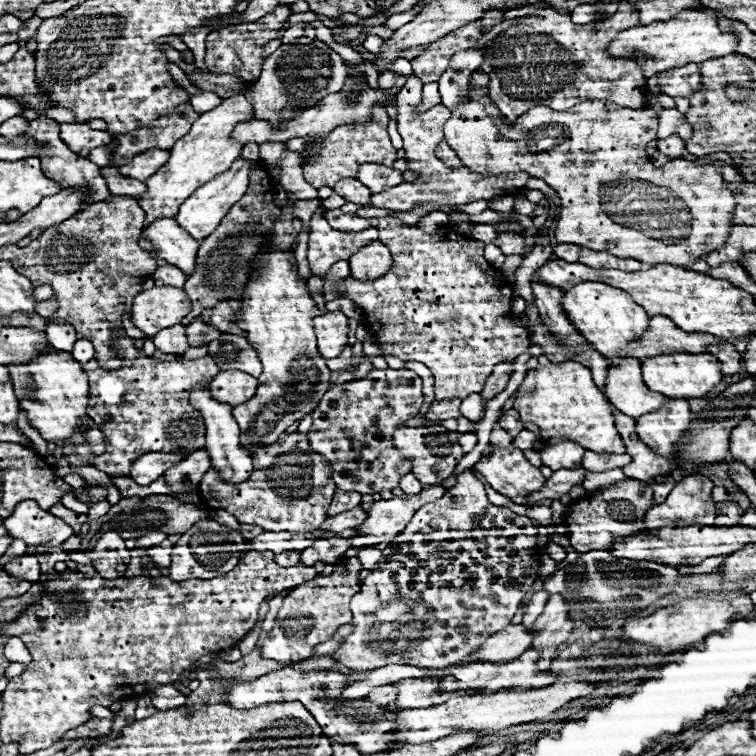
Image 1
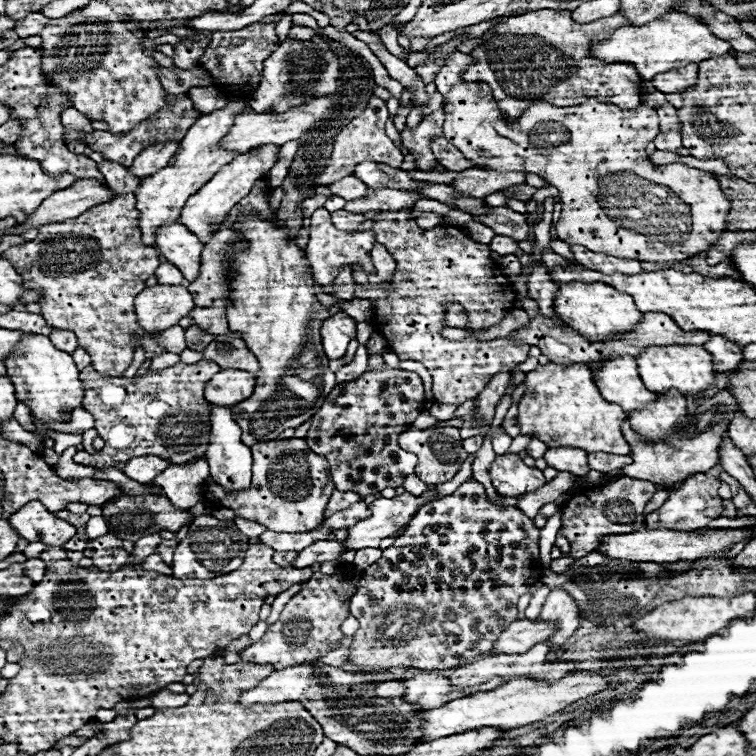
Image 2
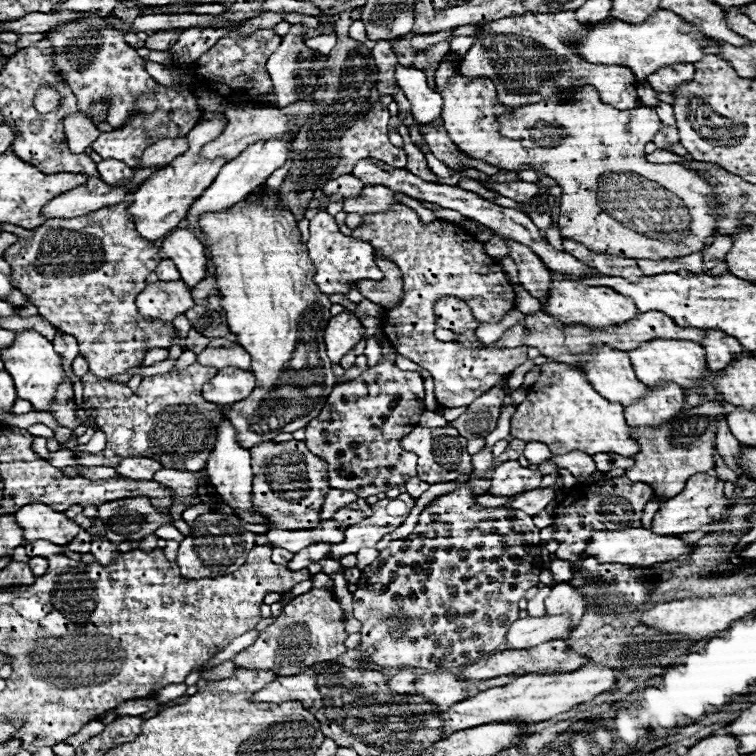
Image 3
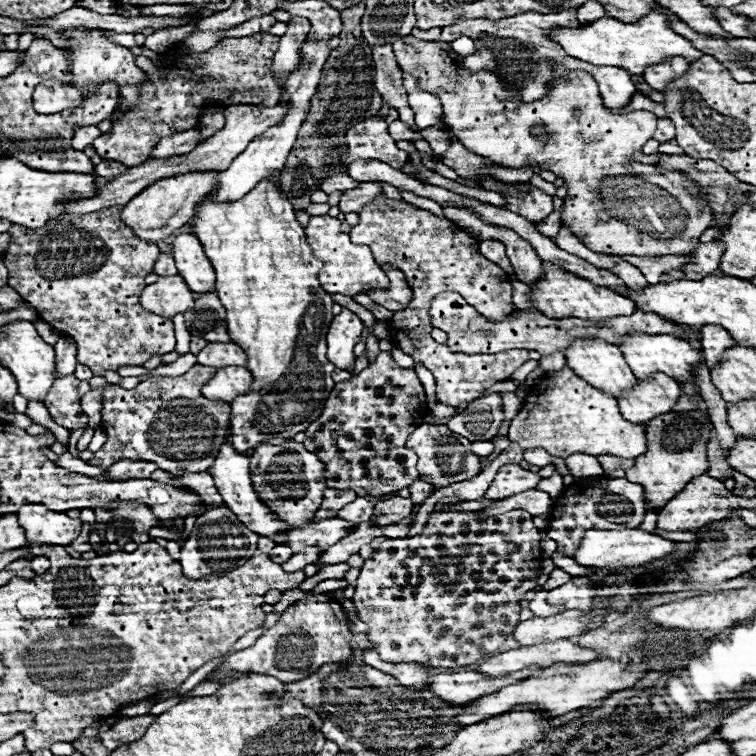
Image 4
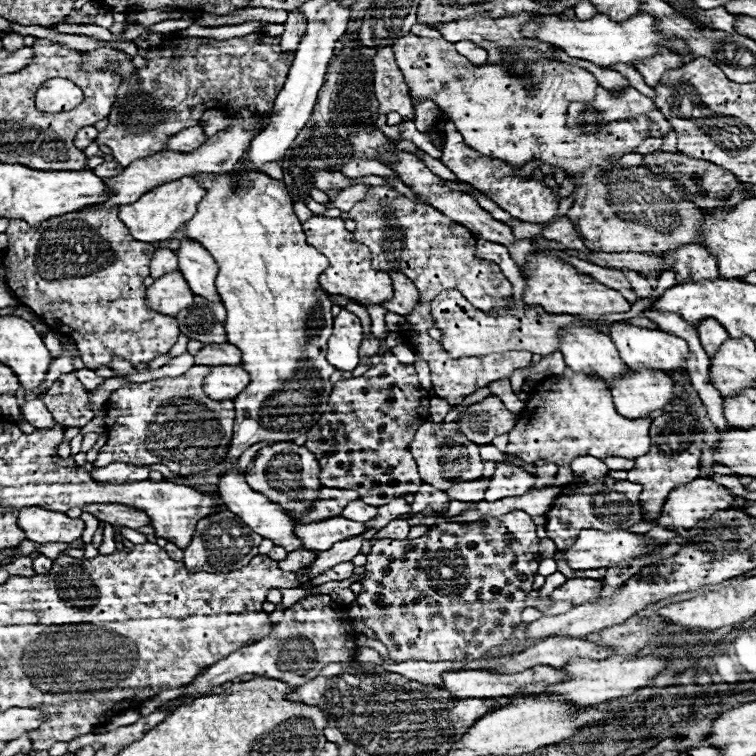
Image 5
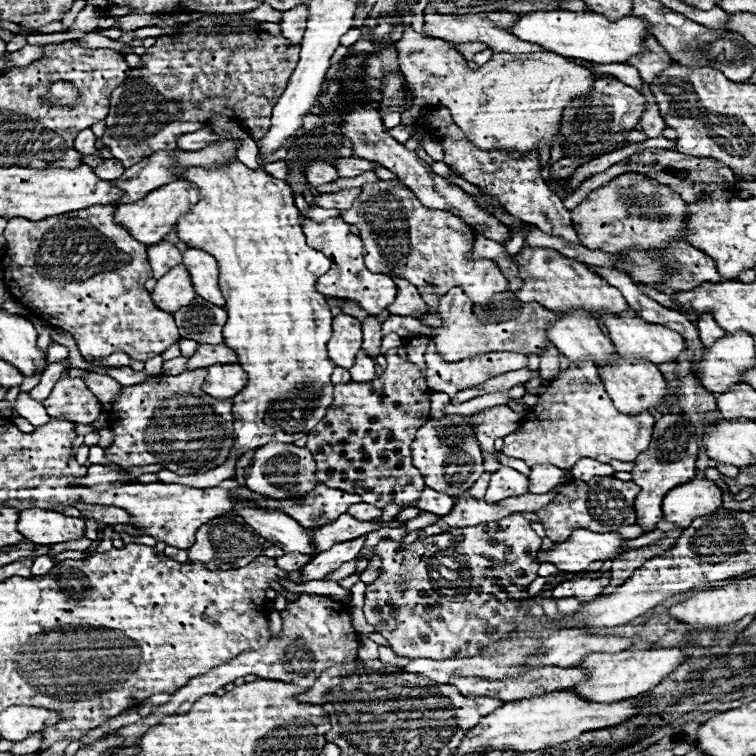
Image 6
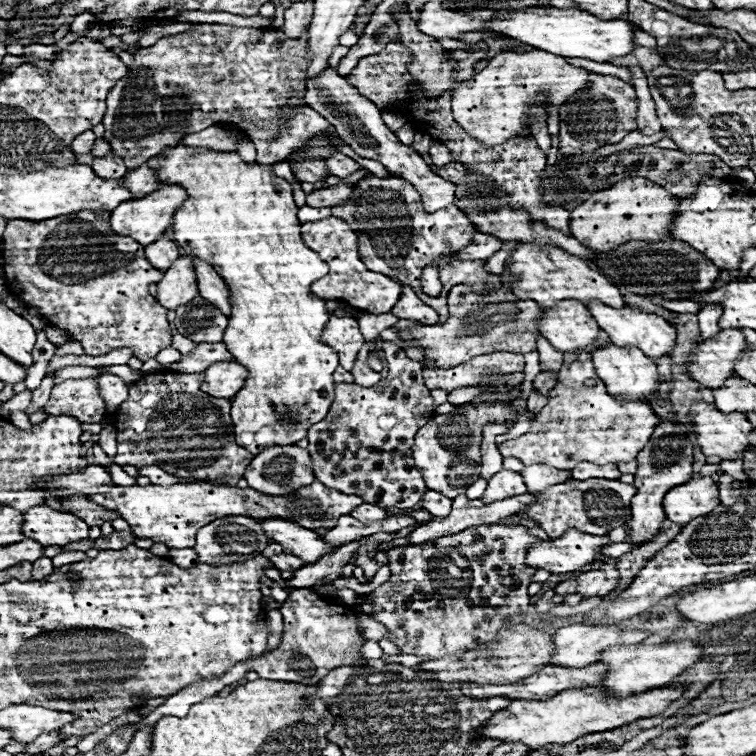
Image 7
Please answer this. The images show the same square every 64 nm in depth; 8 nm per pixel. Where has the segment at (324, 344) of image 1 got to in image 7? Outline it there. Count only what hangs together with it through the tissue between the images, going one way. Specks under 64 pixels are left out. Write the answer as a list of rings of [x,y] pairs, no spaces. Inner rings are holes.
[[[330,316],[330,322],[324,330],[324,342],[336,350],[340,366],[344,366],[346,370],[352,370],[356,354],[364,344],[364,338],[358,330],[356,318]]]

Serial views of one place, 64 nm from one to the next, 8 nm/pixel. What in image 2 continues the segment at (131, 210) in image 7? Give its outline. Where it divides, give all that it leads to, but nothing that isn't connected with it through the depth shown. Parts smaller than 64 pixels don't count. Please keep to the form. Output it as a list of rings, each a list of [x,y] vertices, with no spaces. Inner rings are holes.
[[[230,98],[226,100],[226,106],[220,110],[214,110],[210,114],[202,114],[188,134],[180,140],[180,150],[172,156],[170,164],[164,170],[158,170],[156,174],[142,180],[140,190],[136,190],[136,208],[140,210],[140,228],[142,228],[142,242],[146,246],[154,244],[154,232],[158,226],[166,222],[174,222],[180,218],[180,212],[184,208],[184,202],[200,190],[206,182],[212,180],[212,176],[222,170],[232,158],[236,158],[236,152],[228,152],[220,146],[224,134],[228,134],[228,128],[232,128],[232,122],[240,110],[246,108],[244,98]]]

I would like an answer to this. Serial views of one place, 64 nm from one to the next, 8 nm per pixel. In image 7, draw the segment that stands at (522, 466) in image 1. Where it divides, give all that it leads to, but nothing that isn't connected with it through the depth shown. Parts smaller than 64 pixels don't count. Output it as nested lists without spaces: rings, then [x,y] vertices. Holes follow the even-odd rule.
[[[502,470],[498,474],[494,474],[488,482],[488,488],[482,496],[482,502],[492,504],[496,500],[504,500],[504,498],[512,498],[512,496],[520,496],[526,494],[526,486],[524,486],[524,478],[518,472],[512,470]]]

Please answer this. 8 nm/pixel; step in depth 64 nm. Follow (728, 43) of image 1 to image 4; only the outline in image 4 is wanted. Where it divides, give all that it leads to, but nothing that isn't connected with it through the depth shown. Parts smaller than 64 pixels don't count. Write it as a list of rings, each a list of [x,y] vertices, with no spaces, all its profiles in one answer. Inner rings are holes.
[[[652,10],[648,16],[644,16],[638,22],[626,24],[626,22],[616,22],[616,18],[600,18],[594,20],[590,24],[584,24],[576,30],[554,30],[550,34],[552,40],[556,40],[558,44],[562,44],[562,48],[568,52],[568,56],[574,56],[578,60],[596,64],[596,66],[620,66],[632,74],[642,76],[646,66],[652,64],[660,64],[666,62],[672,56],[682,56],[688,58],[688,62],[694,62],[696,58],[702,56],[700,50],[696,50],[692,46],[690,40],[686,40],[684,36],[676,34],[670,26],[668,26],[668,16]]]

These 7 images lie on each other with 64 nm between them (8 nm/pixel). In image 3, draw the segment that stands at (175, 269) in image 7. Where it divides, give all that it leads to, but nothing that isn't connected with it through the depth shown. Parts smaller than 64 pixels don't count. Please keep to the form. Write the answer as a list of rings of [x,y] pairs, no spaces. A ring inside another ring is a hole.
[[[154,282],[148,284],[136,298],[136,306],[142,318],[158,322],[174,322],[176,316],[184,314],[194,306],[190,288],[180,282]]]

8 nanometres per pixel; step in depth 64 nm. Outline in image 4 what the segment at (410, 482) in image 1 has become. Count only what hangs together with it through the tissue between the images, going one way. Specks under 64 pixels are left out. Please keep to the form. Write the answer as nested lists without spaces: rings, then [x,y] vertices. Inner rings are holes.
[[[416,480],[416,482],[410,486],[410,498],[412,498],[412,502],[414,502],[414,504],[420,504],[420,502],[424,502],[424,500],[430,496],[432,488],[434,488],[434,486],[430,486],[428,482]]]

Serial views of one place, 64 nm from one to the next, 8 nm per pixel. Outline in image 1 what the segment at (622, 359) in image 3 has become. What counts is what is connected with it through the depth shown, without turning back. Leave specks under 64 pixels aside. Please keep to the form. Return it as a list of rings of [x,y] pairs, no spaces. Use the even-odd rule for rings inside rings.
[[[624,358],[618,366],[610,366],[606,378],[606,398],[630,418],[640,418],[670,402],[670,398],[652,394],[652,390],[644,386],[638,358]]]

